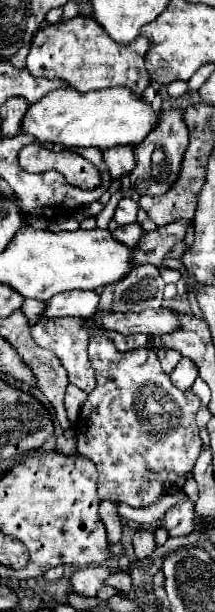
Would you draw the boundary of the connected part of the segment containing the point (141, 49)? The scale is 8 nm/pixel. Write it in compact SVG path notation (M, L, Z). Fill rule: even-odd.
M73 17L65 23L49 25L35 33L31 41L31 51L27 55L27 71L33 77L61 79L71 89L79 93L109 89L109 87L127 87L137 97L149 87L151 77L145 69L145 53L149 51L149 41L139 37L131 45L119 45L107 37L105 29L91 17Z

